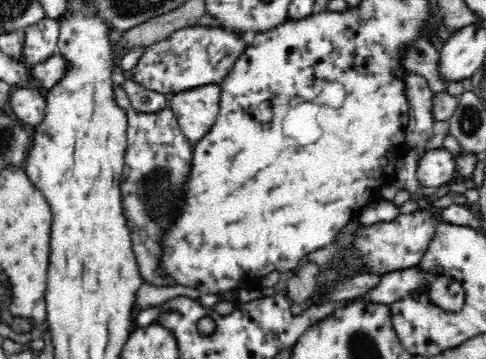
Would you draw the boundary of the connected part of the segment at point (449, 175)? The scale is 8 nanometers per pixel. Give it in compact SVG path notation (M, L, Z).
M443 146L421 153L415 176L423 188L457 185L452 153Z

